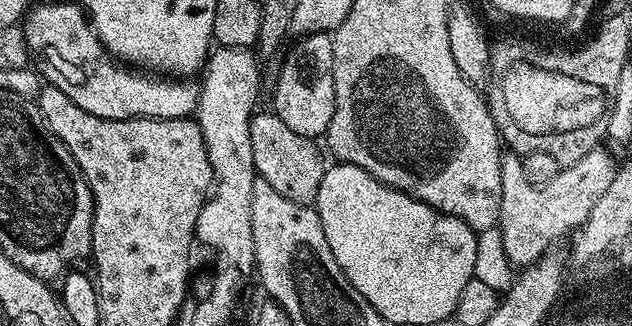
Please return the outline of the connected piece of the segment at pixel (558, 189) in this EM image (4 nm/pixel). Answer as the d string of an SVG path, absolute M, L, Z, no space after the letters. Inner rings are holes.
M605 148L588 151L584 159L561 166L556 179L530 185L522 174L522 157L513 151L502 154L500 163L500 215L497 228L502 235L506 259L511 266L536 265L551 252L561 237L569 238L582 228L604 191L611 186L616 161Z

